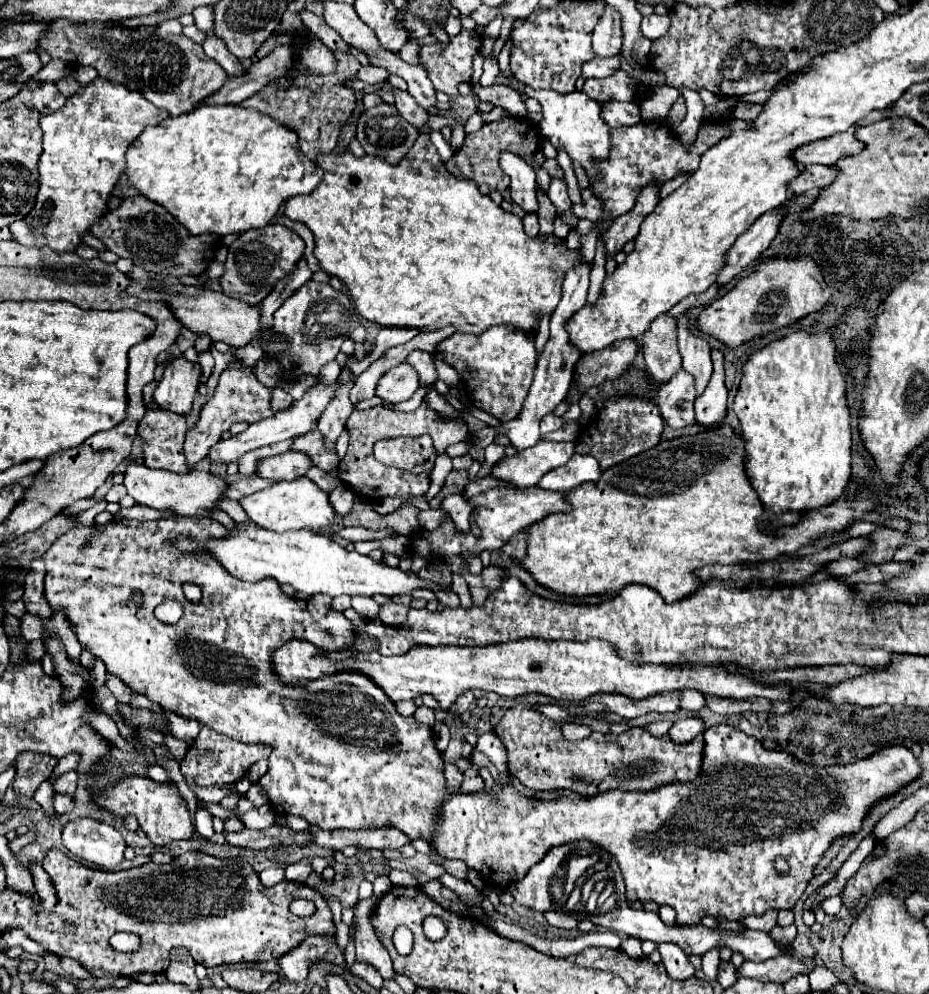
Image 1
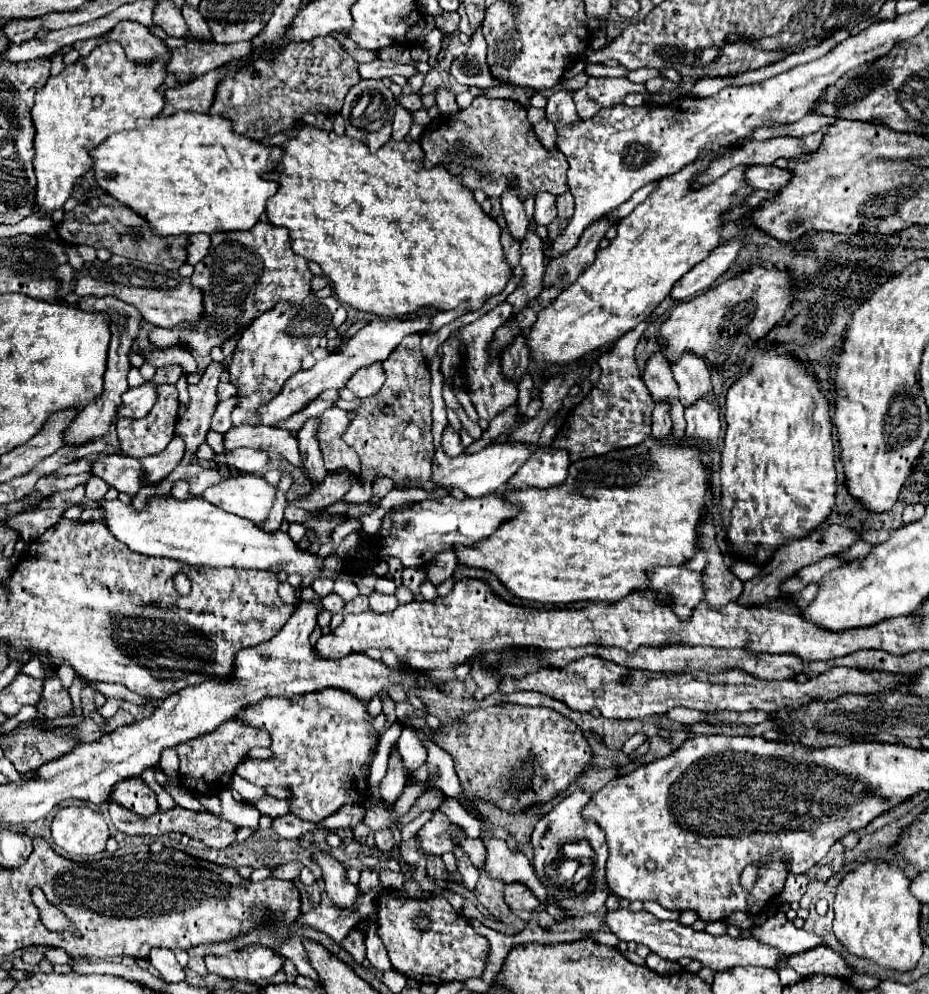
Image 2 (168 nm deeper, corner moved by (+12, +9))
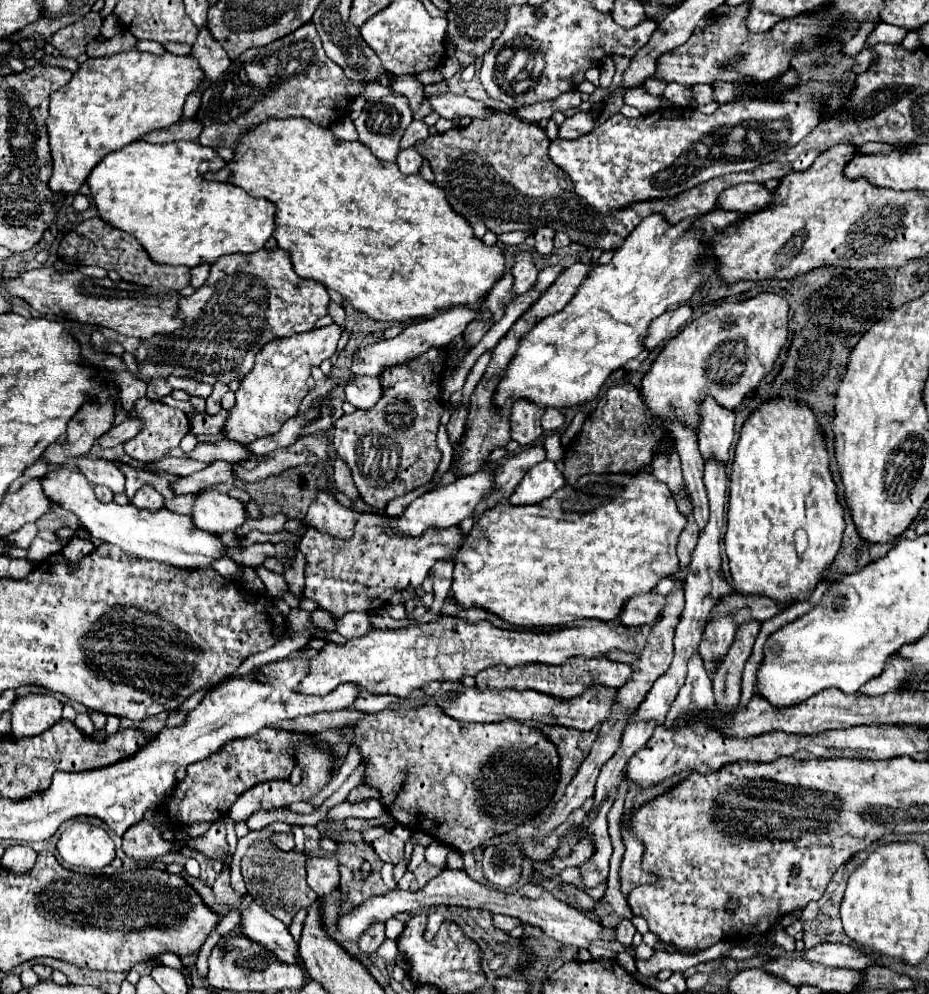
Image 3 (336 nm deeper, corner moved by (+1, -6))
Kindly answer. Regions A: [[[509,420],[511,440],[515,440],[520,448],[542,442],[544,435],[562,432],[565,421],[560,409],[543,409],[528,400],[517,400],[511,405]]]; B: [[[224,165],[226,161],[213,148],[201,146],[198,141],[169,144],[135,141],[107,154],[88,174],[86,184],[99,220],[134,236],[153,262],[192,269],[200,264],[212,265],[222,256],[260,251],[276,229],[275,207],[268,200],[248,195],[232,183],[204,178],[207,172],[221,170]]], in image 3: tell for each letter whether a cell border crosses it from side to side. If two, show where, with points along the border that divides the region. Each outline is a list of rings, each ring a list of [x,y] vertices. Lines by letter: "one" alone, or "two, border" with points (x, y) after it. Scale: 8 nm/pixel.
A: two, border (545, 409), (540, 416), (540, 424), (545, 434)
B: one

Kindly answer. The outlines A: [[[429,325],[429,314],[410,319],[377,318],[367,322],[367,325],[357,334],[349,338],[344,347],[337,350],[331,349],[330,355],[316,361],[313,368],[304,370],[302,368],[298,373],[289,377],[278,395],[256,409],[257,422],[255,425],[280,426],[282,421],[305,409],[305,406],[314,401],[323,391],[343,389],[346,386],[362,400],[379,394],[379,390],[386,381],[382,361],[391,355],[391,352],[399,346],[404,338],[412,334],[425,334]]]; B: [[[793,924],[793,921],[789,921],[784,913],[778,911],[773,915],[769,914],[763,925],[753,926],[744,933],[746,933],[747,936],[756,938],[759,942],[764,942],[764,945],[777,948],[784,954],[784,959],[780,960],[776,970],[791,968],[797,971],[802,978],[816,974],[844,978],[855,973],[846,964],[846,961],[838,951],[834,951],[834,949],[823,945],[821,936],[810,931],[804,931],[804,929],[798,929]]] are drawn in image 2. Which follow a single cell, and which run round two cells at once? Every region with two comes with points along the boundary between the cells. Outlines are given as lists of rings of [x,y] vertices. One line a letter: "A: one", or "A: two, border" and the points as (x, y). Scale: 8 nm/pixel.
A: two, border (381, 362), (377, 360), (360, 368), (346, 382), (346, 385)
B: two, border (822, 944), (804, 951), (784, 955)

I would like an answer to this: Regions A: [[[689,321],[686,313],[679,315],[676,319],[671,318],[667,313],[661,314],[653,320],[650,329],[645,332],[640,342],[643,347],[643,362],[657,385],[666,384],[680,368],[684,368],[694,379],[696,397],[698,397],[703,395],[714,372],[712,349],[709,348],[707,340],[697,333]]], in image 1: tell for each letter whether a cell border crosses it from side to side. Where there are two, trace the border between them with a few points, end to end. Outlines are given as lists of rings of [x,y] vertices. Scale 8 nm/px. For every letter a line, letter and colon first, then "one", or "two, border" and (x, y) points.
A: two, border (676, 319), (677, 348), (682, 367)

